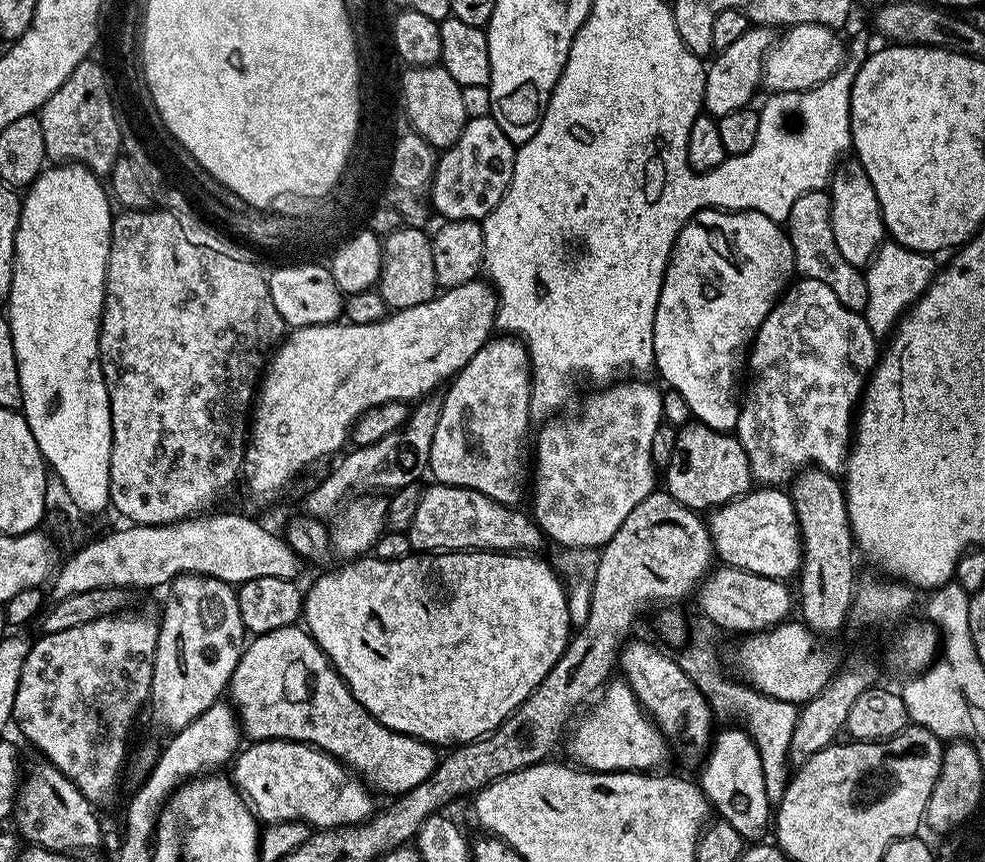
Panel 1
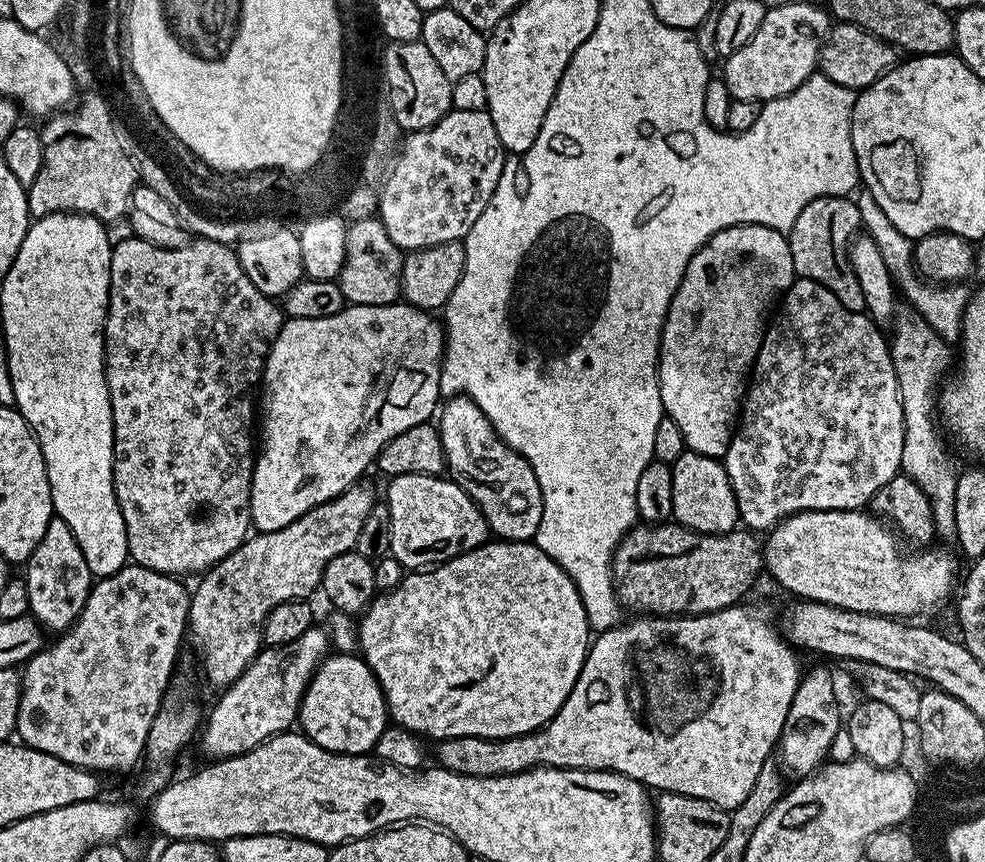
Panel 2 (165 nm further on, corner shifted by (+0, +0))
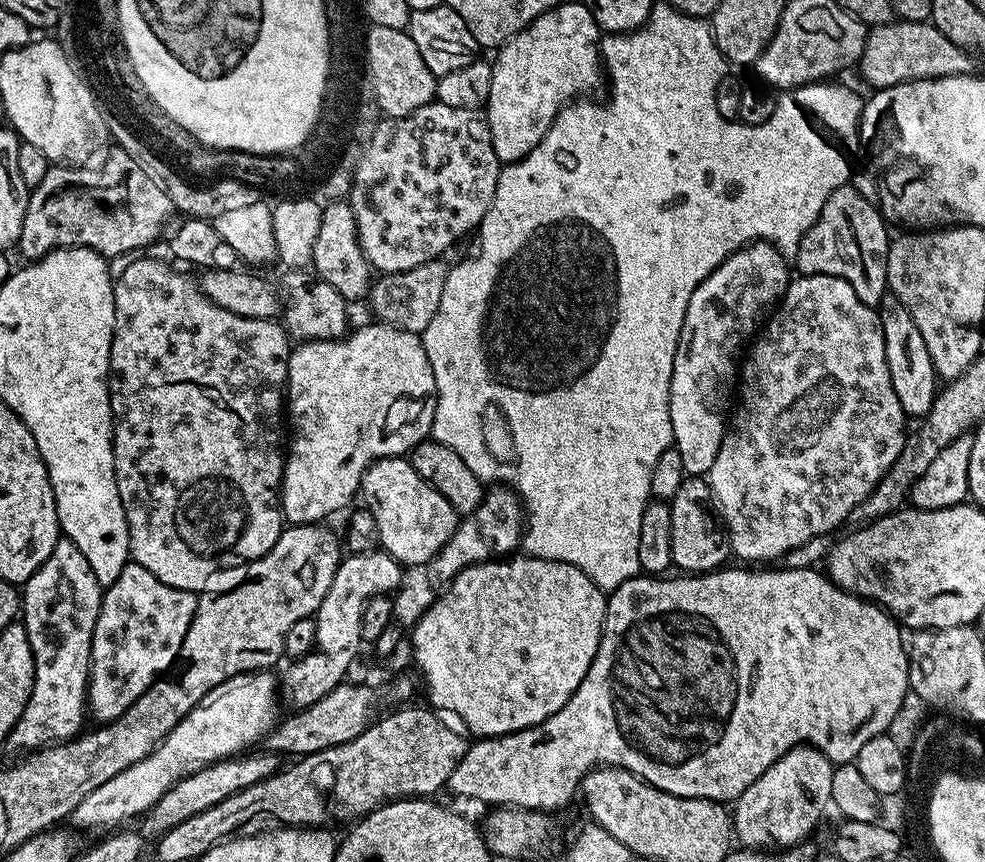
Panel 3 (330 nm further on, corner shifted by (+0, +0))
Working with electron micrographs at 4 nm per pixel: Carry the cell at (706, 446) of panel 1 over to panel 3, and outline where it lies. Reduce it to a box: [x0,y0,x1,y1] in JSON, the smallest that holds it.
[670,476,730,574]

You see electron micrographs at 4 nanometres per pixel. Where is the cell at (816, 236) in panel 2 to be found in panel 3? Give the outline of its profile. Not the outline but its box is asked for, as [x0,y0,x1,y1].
[794,186,889,308]

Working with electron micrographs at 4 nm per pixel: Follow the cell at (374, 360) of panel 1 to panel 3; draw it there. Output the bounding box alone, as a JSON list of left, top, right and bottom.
[280,323,436,525]

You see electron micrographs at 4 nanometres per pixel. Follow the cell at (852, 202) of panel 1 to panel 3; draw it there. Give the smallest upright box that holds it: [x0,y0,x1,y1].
[878,295,938,418]

